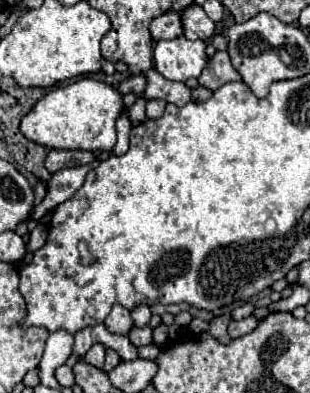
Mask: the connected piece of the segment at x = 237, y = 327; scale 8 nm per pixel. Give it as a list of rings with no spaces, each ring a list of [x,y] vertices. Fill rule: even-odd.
[[[250,315],[250,317],[244,317],[244,319],[240,319],[240,321],[230,321],[230,325],[228,325],[228,333],[230,333],[230,337],[242,337],[242,335],[248,335],[248,333],[252,333],[256,327],[258,327],[258,323],[262,321],[264,317],[256,317],[256,315]]]

